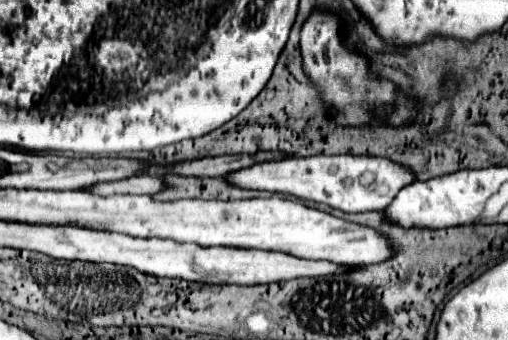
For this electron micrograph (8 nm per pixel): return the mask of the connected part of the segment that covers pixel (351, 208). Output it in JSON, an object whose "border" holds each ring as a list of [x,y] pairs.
{"border":[[[317,155],[317,157],[289,157],[283,161],[267,161],[251,167],[243,167],[225,175],[229,185],[241,189],[269,191],[269,193],[289,193],[299,199],[309,199],[315,203],[329,205],[333,209],[341,209],[345,213],[359,211],[383,211],[385,205],[403,189],[413,183],[413,173],[409,169],[385,161],[383,157],[367,157],[367,155]]]}

